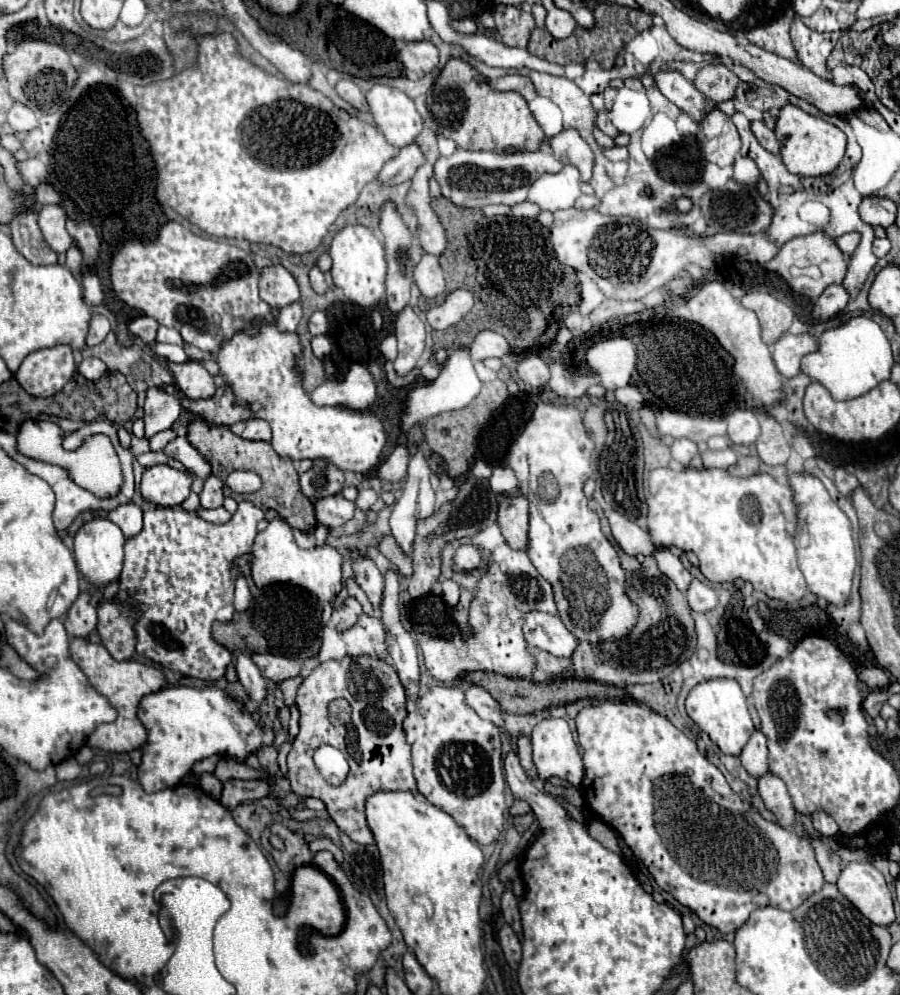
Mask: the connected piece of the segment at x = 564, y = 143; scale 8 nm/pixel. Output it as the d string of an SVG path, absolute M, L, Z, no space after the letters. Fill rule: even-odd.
M563 129L559 135L555 135L549 141L555 159L561 163L571 163L579 167L581 179L589 181L591 179L591 167L593 167L593 151L589 143L579 135L575 129Z

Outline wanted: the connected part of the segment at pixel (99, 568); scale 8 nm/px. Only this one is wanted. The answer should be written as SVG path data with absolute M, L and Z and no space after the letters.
M97 517L97 519L85 523L77 531L75 547L73 547L79 571L87 577L87 581L91 581L97 587L109 585L111 581L119 579L119 573L123 567L123 545L125 545L125 535L113 521L109 521L105 517Z

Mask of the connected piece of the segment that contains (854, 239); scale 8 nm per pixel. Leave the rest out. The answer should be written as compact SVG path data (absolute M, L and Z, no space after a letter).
M851 231L851 233L841 235L841 237L837 239L837 243L839 243L839 249L841 249L845 255L851 255L851 253L855 251L855 247L859 245L859 239L861 239L861 235L859 235L857 231Z

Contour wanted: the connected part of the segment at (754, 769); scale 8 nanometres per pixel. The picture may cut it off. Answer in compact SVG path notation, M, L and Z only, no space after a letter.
M755 729L749 743L743 747L741 751L741 763L743 767L753 775L753 777L761 777L767 773L767 739L765 735Z

